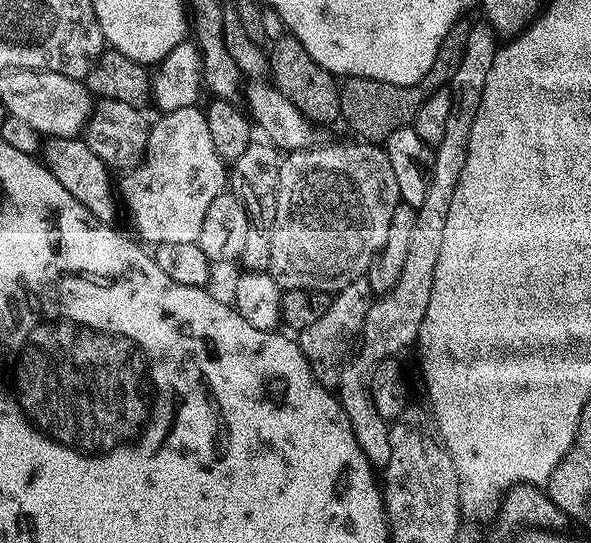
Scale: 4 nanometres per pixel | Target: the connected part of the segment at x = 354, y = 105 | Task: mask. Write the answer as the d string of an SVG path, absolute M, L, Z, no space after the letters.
M464 17L458 19L451 27L451 32L441 41L437 57L423 79L421 86L389 85L385 81L372 79L348 78L339 88L339 113L342 122L347 122L356 131L360 140L376 145L382 144L396 129L410 127L415 122L415 114L427 100L428 93L440 91L448 86L451 78L461 65L461 57L465 57L465 45L469 41L469 29L472 20Z

